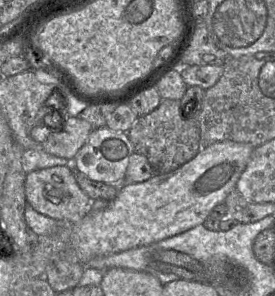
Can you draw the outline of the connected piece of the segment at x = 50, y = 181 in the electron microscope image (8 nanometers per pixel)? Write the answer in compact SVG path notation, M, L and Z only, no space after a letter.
M54 166L32 171L25 177L25 197L37 212L60 222L79 222L93 210L94 202L79 187L71 169Z

